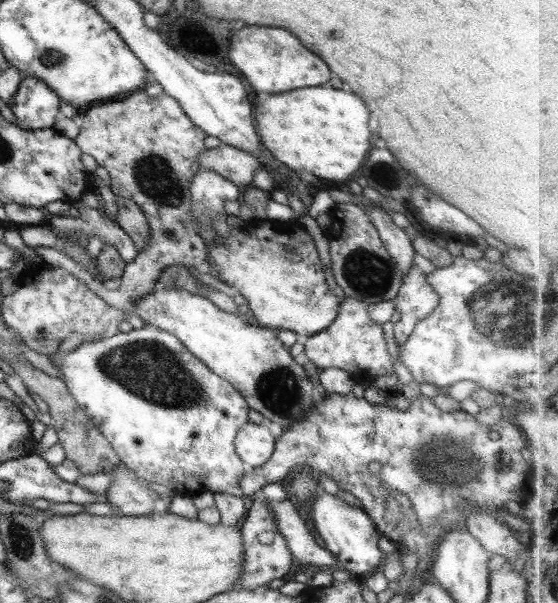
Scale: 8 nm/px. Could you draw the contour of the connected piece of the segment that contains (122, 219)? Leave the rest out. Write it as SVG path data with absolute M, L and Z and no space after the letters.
M116 196L117 224L132 238L137 250L141 252L149 236L148 222L143 211L134 201Z

